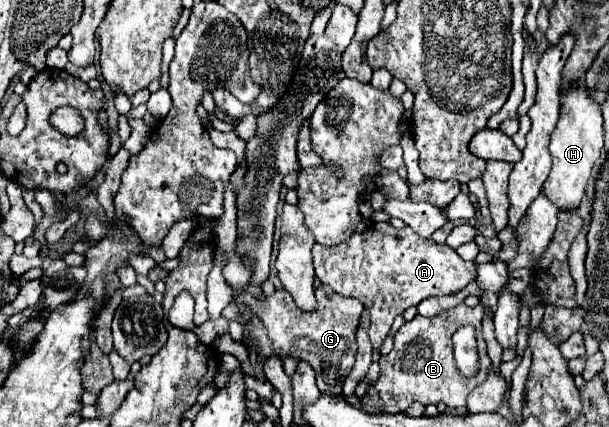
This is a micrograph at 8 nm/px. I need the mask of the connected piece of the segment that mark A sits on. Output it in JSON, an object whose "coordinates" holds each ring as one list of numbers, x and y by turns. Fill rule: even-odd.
{"coordinates":[[374,223,363,232,356,232,346,241,332,245,332,247,322,247,316,243,312,247,312,257,314,257,316,277,322,283,330,285,340,295,346,295,346,297,350,295,350,297,360,299,364,303,364,307,368,309,368,313,370,313,368,337,370,337,374,351,380,349,396,315,404,313,412,305,418,305,418,301,422,301,426,297,440,297,440,295,450,295,450,293,460,291,470,281,474,281,474,269,476,269,476,263,462,261,452,247,438,245,431,238,420,237,410,227,394,229,388,223]]}

